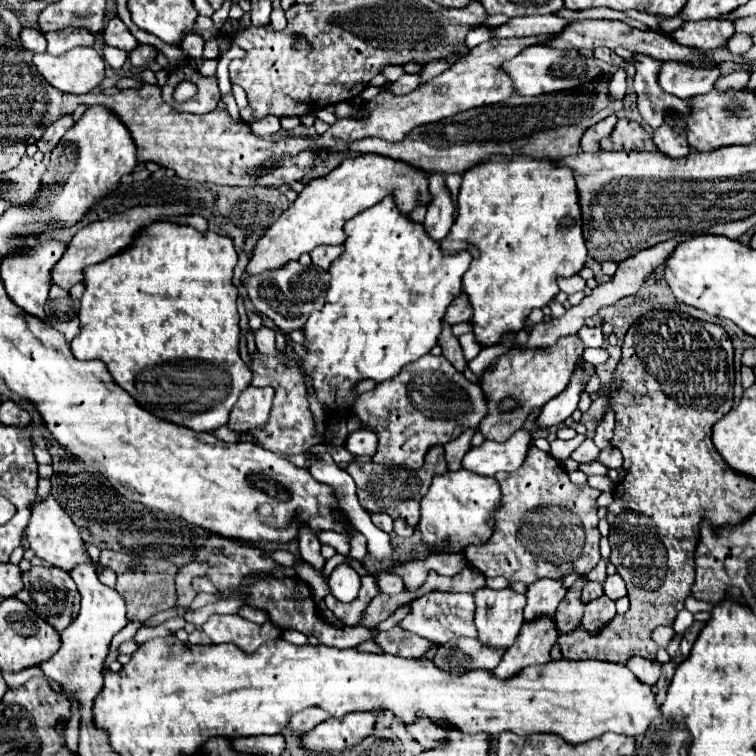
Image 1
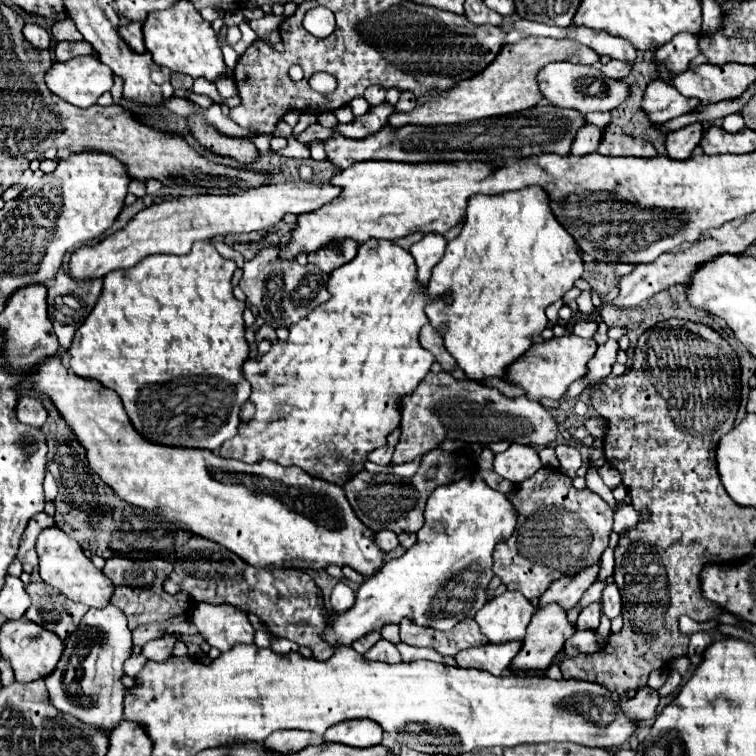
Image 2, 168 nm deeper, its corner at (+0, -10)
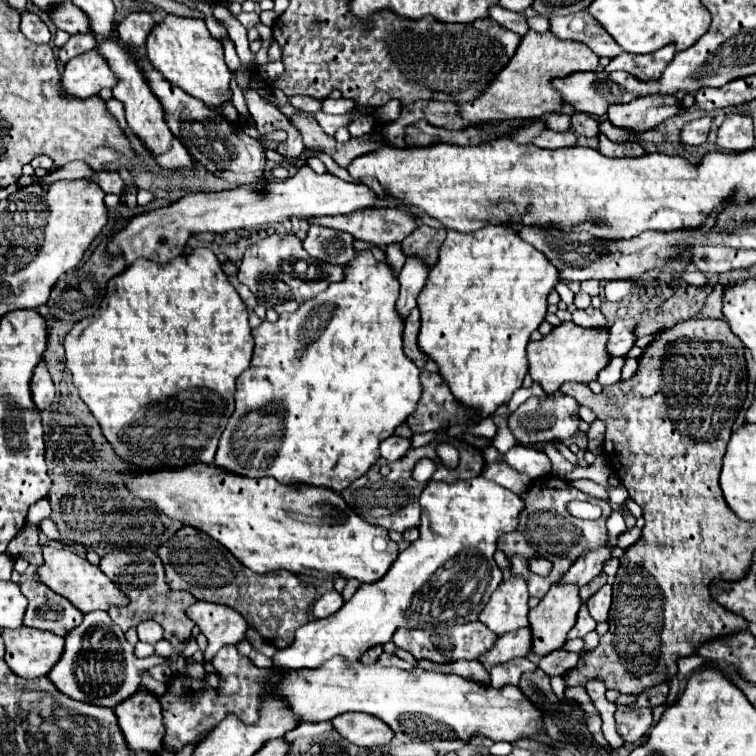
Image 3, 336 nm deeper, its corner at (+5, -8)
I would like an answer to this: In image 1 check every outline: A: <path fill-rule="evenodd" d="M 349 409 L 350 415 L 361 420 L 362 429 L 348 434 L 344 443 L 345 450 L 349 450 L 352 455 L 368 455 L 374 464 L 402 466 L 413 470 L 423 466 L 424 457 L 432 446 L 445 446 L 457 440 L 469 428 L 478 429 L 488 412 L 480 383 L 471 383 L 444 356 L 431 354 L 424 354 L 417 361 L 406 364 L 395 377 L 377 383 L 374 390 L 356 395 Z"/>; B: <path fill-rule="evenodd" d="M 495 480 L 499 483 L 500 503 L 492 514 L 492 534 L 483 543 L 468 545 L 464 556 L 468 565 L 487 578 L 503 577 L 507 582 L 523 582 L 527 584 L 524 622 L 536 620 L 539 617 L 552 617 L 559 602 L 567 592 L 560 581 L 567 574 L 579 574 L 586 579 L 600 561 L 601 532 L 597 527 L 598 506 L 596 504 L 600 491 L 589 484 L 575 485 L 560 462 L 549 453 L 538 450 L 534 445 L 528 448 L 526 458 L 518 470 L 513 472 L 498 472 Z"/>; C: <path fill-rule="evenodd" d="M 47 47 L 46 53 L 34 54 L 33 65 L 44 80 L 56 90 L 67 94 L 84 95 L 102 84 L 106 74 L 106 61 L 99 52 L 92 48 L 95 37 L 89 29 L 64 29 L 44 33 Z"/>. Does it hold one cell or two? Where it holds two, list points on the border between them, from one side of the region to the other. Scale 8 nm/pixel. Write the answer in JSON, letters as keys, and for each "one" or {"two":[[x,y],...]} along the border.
{"A":{"two":[[362,429],[366,428],[372,431],[377,440],[375,450],[370,457]]},"B":{"two":[[559,580],[543,578],[527,585]]},"C":{"two":[[91,47],[75,46],[60,54],[46,53]]}}

